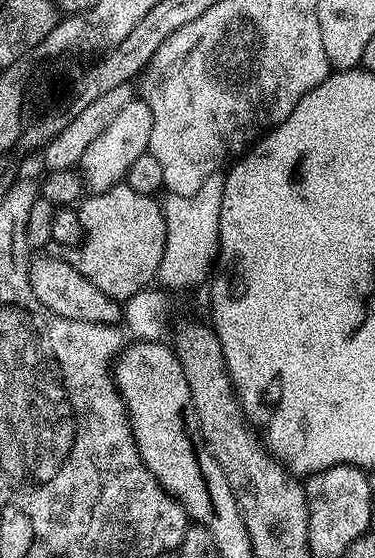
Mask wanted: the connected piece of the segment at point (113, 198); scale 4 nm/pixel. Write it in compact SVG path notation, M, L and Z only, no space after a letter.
M122 182L105 193L88 195L80 203L78 212L81 222L87 222L87 226L82 228L84 240L80 243L87 250L87 262L95 266L95 274L119 274L119 294L114 297L115 301L124 302L132 298L156 279L165 250L164 214L156 197L135 192Z

